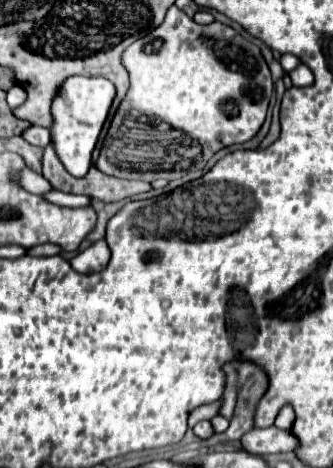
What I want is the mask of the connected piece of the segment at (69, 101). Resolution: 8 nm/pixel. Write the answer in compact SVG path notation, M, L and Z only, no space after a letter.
M72 76L66 78L60 90L56 92L56 98L52 102L52 126L50 126L52 144L60 162L72 176L84 176L88 172L98 134L104 126L112 100L114 100L114 84L108 82L106 78Z

